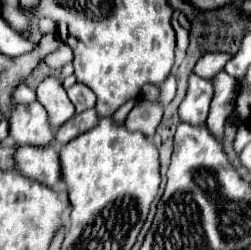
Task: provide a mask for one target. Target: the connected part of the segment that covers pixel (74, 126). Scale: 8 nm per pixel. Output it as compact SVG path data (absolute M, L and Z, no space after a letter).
M95 108L85 110L85 112L81 112L81 114L75 114L73 118L69 118L69 120L65 122L63 128L57 130L55 142L57 142L57 144L67 144L67 142L71 142L73 138L77 138L79 134L95 128L97 122L99 122L99 116L97 116Z

